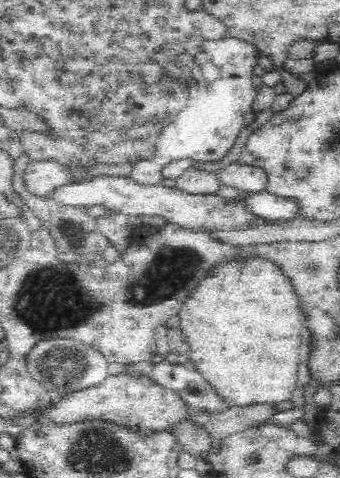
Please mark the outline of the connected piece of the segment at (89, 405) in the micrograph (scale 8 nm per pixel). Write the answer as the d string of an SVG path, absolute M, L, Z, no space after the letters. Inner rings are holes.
M122 372L111 375L101 383L65 394L57 405L47 411L33 413L35 419L51 418L57 424L73 423L87 418L103 419L117 424L127 424L142 435L153 435L170 430L177 422L187 417L190 409L183 398L149 375L129 375Z

